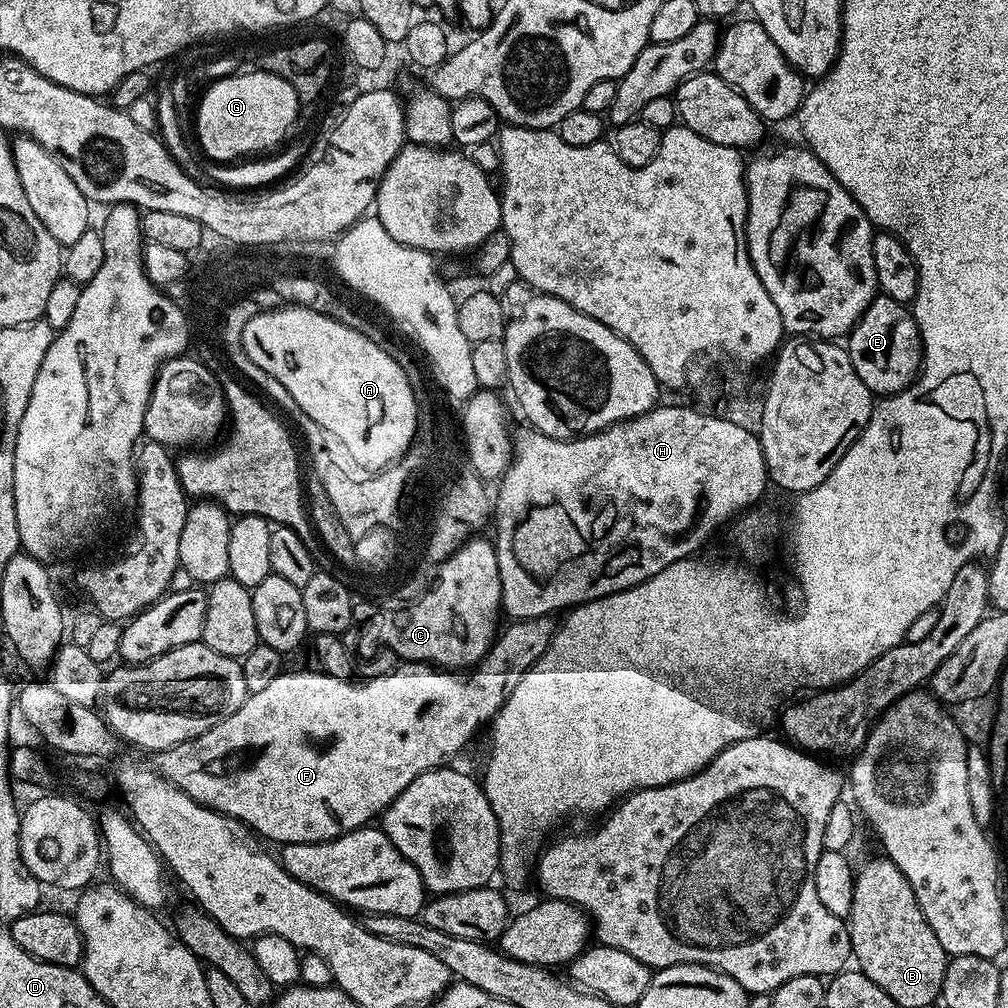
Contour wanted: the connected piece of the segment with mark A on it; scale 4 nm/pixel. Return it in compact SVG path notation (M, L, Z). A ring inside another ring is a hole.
M299 306L260 310L247 322L241 342L251 361L285 384L286 390L296 399L297 406L313 425L321 424L325 433L342 440L349 447L355 465L365 470L384 469L411 446L416 426L414 394L411 393L406 374L390 358L383 343L372 341L358 329L326 313L315 313Z

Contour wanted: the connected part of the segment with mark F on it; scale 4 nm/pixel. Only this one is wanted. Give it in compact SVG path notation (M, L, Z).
M552 616L512 620L509 623L509 628L505 632L503 629L497 635L488 653L471 671L445 670L427 662L400 662L386 674L360 678L355 684L355 679L343 680L328 676L321 670L315 670L315 672L286 670L278 678L274 678L274 682L269 682L263 690L249 694L242 702L242 706L238 706L238 710L234 714L230 714L230 718L218 722L218 726L206 730L206 734L182 742L173 748L167 748L164 752L151 753L146 760L147 767L151 768L153 772L157 772L162 778L174 782L174 786L178 786L186 794L190 794L190 798L194 798L199 804L215 808L216 811L223 812L226 816L233 816L235 820L240 821L257 837L263 838L265 841L267 841L266 839L277 840L277 845L283 846L285 844L320 844L323 840L336 840L347 832L355 832L356 829L375 821L372 819L375 816L377 819L388 809L394 802L394 798L398 798L398 794L402 794L402 790L406 790L406 786L410 786L410 782L414 782L414 778L418 778L418 774L429 772L432 768L438 768L455 761L452 759L471 742L472 735L484 723L485 727L496 719L496 714L506 702L506 698L510 698L510 694L514 694L514 686L518 686L518 682L522 682L522 678L529 670L540 663L542 654L546 654L550 642L556 636L558 624L557 621L554 621Z

